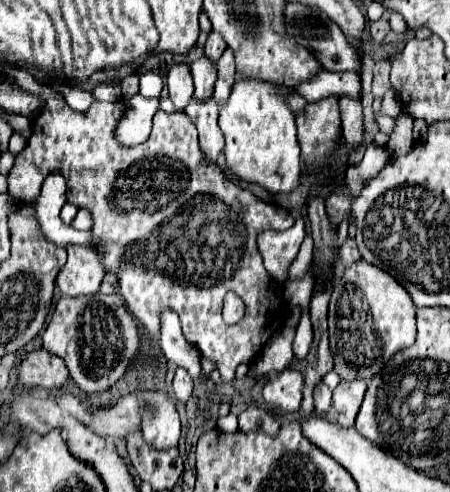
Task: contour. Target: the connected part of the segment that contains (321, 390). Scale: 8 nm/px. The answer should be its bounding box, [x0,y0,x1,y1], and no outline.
[314,386,332,412]

